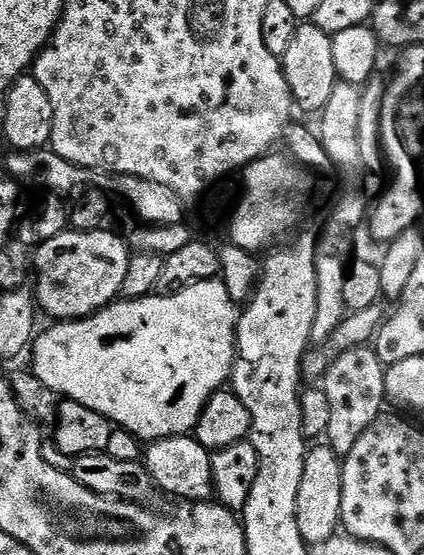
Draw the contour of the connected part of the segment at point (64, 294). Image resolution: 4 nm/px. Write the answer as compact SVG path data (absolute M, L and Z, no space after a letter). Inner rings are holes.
M65 230L58 238L50 238L50 242L35 249L36 256L36 288L34 300L41 313L49 312L56 322L81 320L101 312L107 304L113 303L120 296L122 282L126 279L126 266L130 255L130 244L127 239L115 236L109 230L99 232L78 232Z

